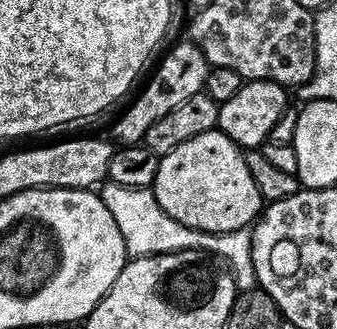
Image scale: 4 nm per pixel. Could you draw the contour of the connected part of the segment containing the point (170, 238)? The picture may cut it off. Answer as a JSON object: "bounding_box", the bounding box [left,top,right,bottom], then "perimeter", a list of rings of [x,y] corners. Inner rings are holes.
{"bounding_box":[100,181,257,290],"perimeter":[[[106,181],[101,184],[100,194],[104,205],[108,205],[108,213],[112,213],[112,221],[116,221],[116,226],[120,229],[120,237],[124,237],[127,256],[163,255],[169,251],[193,251],[195,249],[209,251],[228,264],[239,290],[255,288],[257,279],[252,265],[249,230],[213,235],[207,231],[197,231],[188,225],[180,225],[180,221],[168,217],[168,213],[160,209],[153,190],[148,187],[128,189],[128,185],[116,185]]]}

